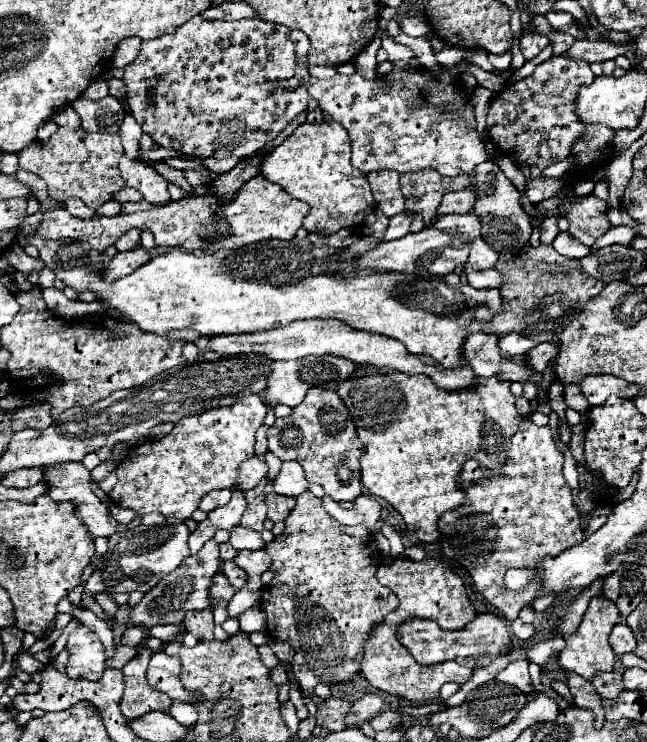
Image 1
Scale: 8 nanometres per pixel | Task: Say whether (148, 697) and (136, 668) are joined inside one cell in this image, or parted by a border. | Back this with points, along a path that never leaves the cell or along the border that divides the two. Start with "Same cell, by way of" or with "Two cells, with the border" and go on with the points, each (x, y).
Same cell, by way of (143, 683)

